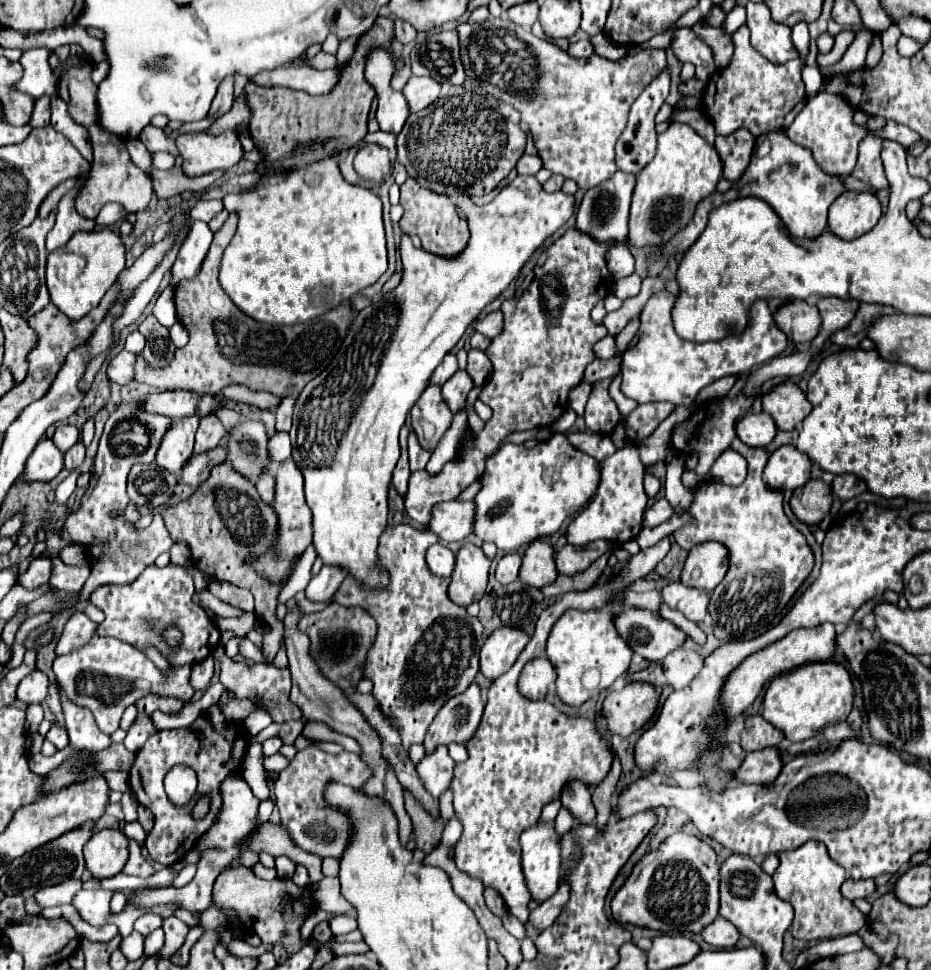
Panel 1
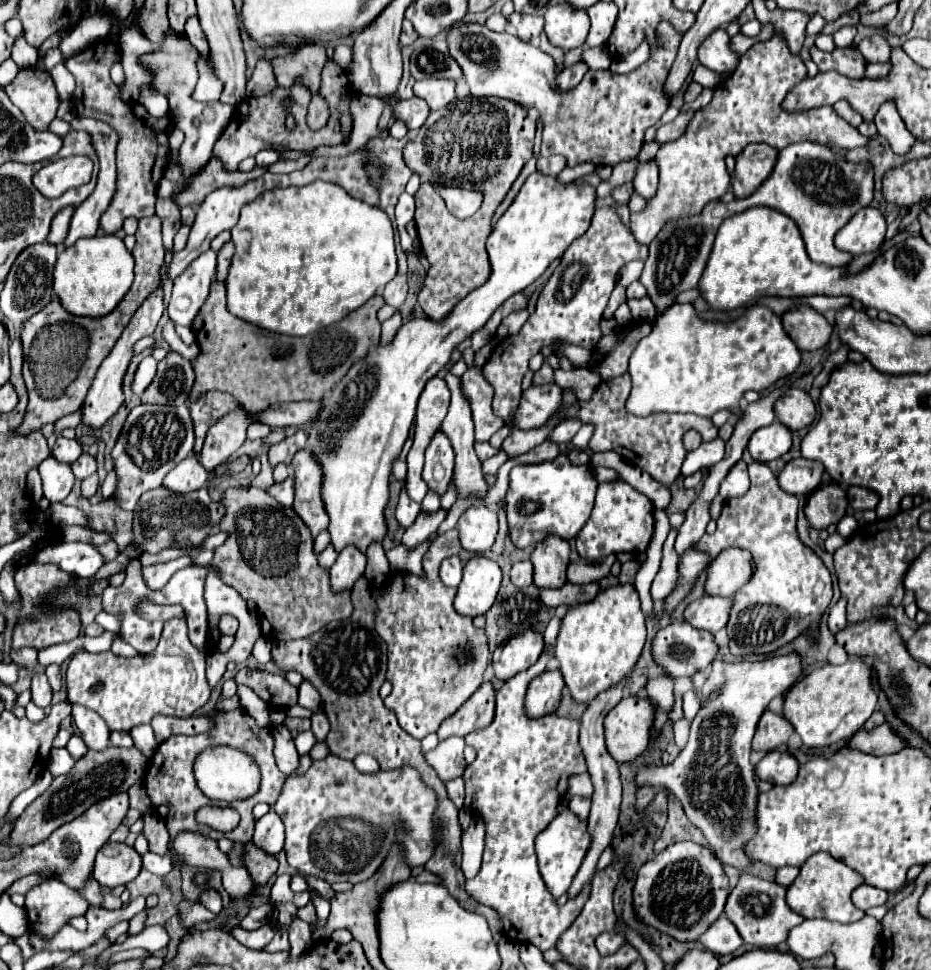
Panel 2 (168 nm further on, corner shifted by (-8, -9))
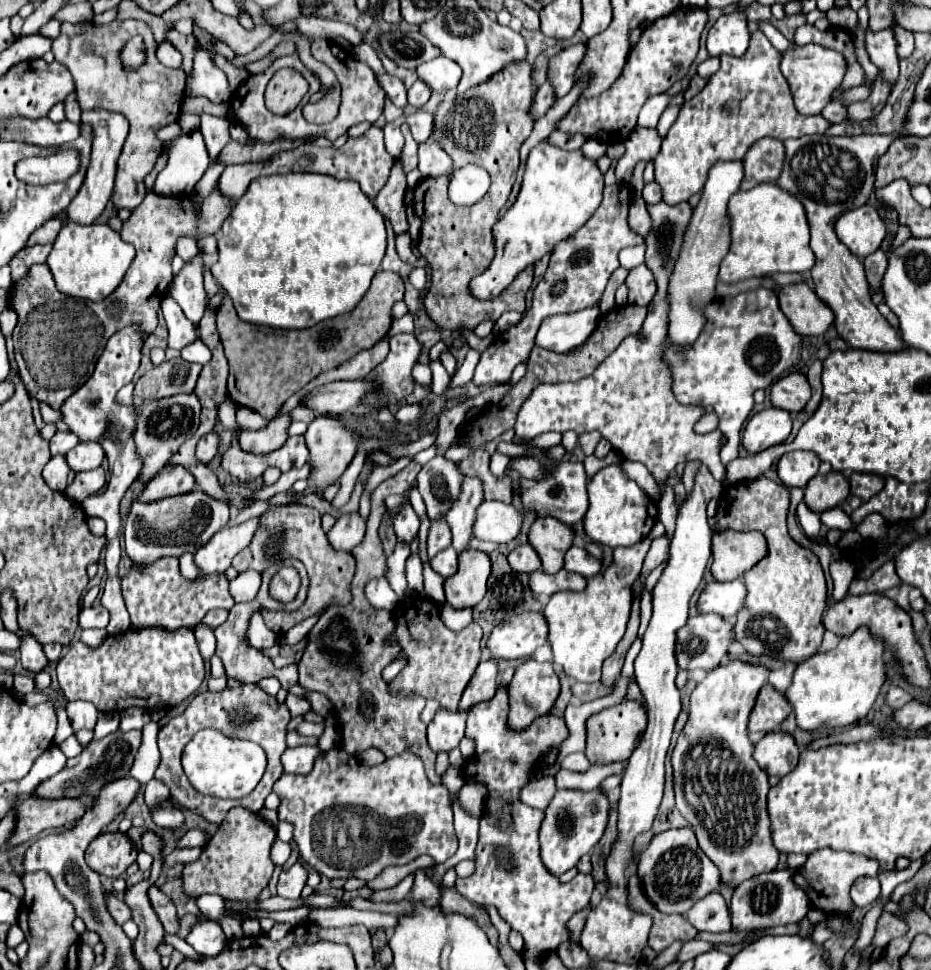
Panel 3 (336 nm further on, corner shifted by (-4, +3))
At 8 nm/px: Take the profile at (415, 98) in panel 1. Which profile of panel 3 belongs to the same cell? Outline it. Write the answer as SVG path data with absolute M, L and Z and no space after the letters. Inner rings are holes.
M437 56L437 58L421 64L417 68L417 74L423 82L429 82L429 86L437 92L457 88L459 80L461 80L459 64L451 62L449 58L443 58L443 56Z

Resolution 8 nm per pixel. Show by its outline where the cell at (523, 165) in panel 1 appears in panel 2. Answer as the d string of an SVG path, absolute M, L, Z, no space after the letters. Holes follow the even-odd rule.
M551 156L551 158L539 158L537 160L537 170L545 176L557 176L561 170L565 168L563 158L559 156Z

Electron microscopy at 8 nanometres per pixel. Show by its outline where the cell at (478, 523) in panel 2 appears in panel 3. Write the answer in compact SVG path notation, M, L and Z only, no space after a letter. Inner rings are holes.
M483 502L477 510L475 536L497 544L507 544L517 538L523 524L523 514L505 502Z

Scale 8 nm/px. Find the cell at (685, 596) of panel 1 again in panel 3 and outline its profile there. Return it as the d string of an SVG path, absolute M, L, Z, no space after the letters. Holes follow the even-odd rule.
M733 580L725 584L711 582L701 592L697 608L703 614L715 612L715 614L723 614L725 618L731 618L743 608L745 596L747 596L747 590L741 580Z

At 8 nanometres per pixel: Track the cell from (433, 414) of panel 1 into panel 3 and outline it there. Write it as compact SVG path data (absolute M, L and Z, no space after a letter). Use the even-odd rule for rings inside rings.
M435 456L421 468L417 488L425 500L431 522L443 518L451 510L453 502L459 498L461 484L463 474L459 472L457 464L445 460L443 456Z

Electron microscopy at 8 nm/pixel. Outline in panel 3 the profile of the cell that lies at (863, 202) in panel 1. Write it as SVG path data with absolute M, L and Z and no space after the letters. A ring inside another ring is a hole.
M869 204L843 214L835 224L835 232L837 238L859 260L865 260L869 254L873 254L887 234L885 222L881 220L879 212Z

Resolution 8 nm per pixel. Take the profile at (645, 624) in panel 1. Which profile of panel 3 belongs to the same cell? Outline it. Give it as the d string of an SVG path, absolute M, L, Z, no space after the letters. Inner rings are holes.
M697 614L679 630L677 662L683 670L717 668L733 642L733 624L719 614Z

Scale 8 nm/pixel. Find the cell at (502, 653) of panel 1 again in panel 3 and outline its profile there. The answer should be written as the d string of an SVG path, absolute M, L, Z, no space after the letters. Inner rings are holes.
M523 612L495 626L487 648L497 660L529 658L547 642L547 620L541 612Z

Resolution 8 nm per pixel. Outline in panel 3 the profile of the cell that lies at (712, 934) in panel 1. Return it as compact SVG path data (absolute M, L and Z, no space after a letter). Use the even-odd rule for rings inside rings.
M711 892L699 902L693 904L693 908L685 914L687 920L699 930L707 932L729 932L731 930L731 918L727 904L719 892Z

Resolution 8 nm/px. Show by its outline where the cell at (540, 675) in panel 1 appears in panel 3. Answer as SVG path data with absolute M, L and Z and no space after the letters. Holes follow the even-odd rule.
M525 660L517 670L515 676L509 684L509 714L507 714L507 726L515 732L525 730L527 726L531 726L531 722L535 718L541 718L545 714L549 714L549 710L553 708L555 700L559 696L559 678L553 670L551 662L539 664L535 660Z

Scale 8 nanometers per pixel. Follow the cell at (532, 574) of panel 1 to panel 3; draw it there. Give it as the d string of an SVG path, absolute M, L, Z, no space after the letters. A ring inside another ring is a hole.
M539 516L529 528L529 542L539 552L543 570L557 574L563 568L563 556L573 544L573 528L553 516Z

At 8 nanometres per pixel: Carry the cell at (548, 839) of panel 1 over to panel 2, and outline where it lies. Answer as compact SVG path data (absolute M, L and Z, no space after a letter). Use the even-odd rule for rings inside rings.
M565 810L561 814L557 814L555 820L535 838L539 872L541 872L541 878L543 878L547 890L551 892L553 898L559 898L569 890L571 880L577 874L577 870L579 870L579 866L585 858L589 842L591 842L591 838L587 834L587 822L577 820L577 816L571 810Z

